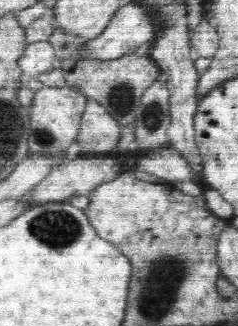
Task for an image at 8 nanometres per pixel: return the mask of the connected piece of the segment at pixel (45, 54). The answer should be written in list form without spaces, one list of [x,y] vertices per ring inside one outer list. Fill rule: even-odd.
[[[48,40],[36,41],[26,44],[17,64],[23,76],[36,77],[40,73],[52,70],[52,61],[56,58],[57,51]]]

